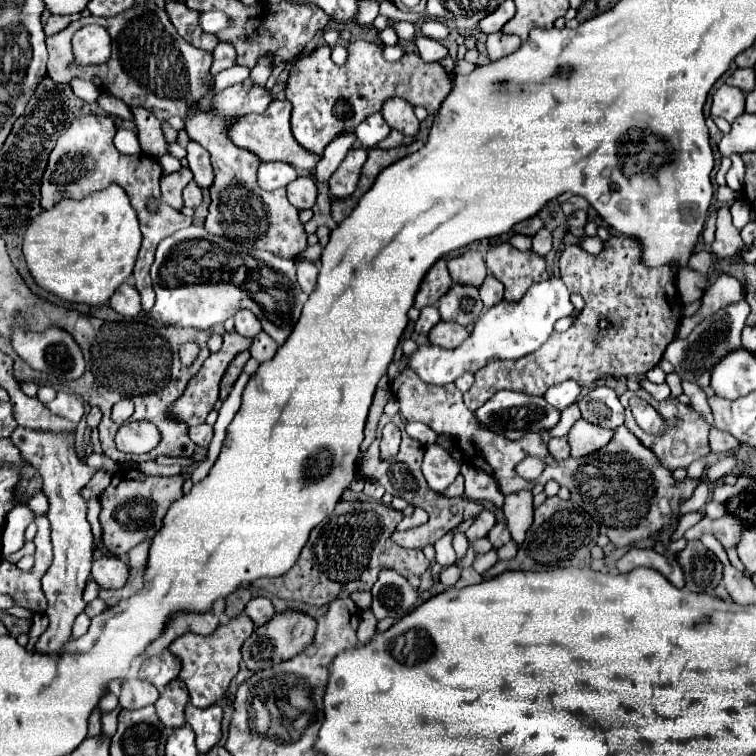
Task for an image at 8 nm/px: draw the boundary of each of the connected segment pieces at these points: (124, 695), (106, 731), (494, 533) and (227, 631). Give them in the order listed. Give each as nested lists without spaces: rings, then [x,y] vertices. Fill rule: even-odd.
[[[126,679],[120,691],[120,705],[124,709],[142,709],[156,703],[160,697],[158,689],[142,679]]]
[[[118,706],[113,711],[102,715],[102,735],[114,735],[114,733],[116,733],[118,715],[121,709],[121,706]]]
[[[496,523],[496,525],[492,527],[492,531],[488,533],[488,539],[490,539],[490,543],[494,545],[494,549],[498,549],[498,547],[502,547],[504,543],[510,541],[510,531],[506,529],[504,523]]]
[[[240,613],[238,617],[230,619],[228,623],[218,625],[218,629],[212,635],[186,633],[170,643],[168,651],[174,653],[182,661],[180,679],[188,685],[190,703],[194,703],[194,707],[204,709],[226,697],[230,681],[240,671],[240,659],[242,659],[240,647],[252,635],[252,631],[254,631],[254,623],[250,621],[250,617],[246,613]]]

